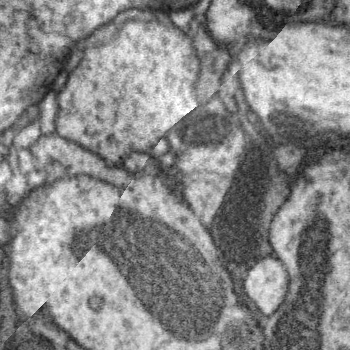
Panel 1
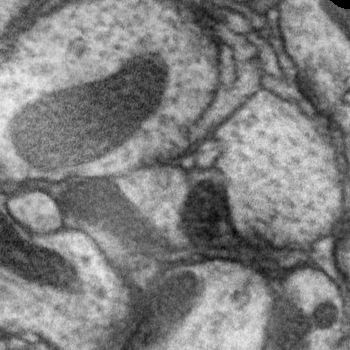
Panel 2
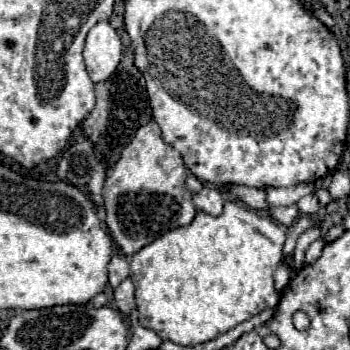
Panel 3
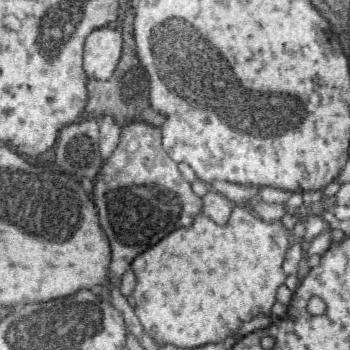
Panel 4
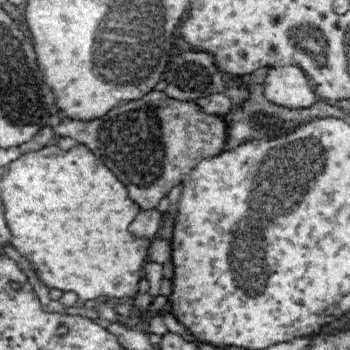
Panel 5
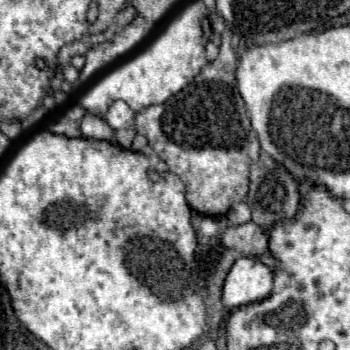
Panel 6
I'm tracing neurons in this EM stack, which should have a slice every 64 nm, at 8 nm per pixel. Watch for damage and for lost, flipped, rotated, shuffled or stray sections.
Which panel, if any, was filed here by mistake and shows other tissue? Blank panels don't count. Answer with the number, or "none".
none

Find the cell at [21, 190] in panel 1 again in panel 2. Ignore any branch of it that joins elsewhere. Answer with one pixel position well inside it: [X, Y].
[267, 56]

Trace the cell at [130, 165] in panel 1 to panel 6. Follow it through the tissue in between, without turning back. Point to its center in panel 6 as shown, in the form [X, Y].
[118, 116]

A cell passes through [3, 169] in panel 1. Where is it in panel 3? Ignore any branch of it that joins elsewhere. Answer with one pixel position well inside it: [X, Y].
[341, 186]

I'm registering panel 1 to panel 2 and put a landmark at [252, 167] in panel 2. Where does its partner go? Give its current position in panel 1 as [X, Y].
[134, 114]

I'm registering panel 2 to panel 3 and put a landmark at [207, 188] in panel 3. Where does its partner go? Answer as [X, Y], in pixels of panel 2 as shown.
[197, 148]

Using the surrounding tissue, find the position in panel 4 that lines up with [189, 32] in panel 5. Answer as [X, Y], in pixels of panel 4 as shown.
[35, 143]

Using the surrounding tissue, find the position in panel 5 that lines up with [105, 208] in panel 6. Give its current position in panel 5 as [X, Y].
[235, 233]

